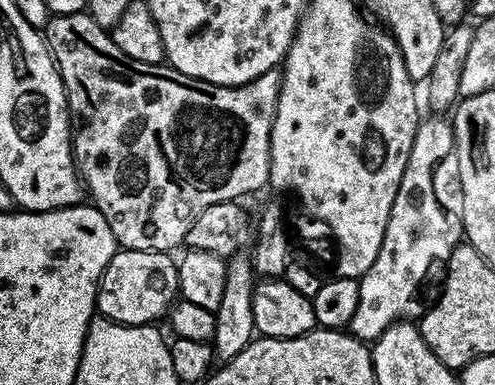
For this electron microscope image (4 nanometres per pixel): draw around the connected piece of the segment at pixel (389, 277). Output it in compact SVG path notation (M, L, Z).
M430 115L427 121L425 118L416 131L412 155L408 155L408 167L404 167L404 175L398 184L380 255L376 255L376 263L368 267L358 283L360 303L356 303L356 315L352 315L348 329L364 342L377 341L378 336L390 325L413 318L413 313L419 312L418 305L414 302L418 284L425 279L434 260L438 260L438 263L445 262L463 240L462 210L458 206L460 190L457 184L447 183L441 191L436 191L438 172L453 155L453 124L442 115Z

